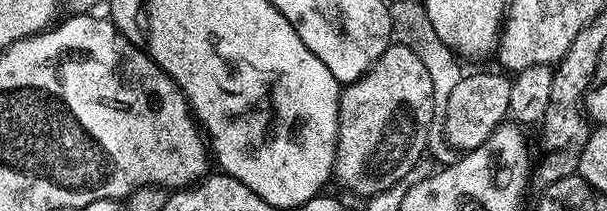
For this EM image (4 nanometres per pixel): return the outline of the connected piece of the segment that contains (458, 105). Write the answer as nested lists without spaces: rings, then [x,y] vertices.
[[[473,72],[470,76],[469,73],[462,75],[461,80],[455,82],[455,90],[451,90],[451,98],[447,98],[445,141],[457,149],[458,153],[475,150],[480,144],[487,142],[489,135],[499,125],[506,123],[511,106],[513,82],[508,75],[497,72]]]

